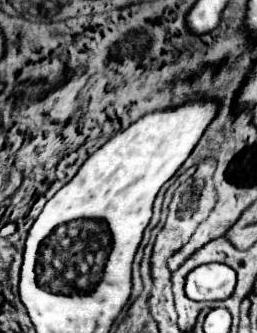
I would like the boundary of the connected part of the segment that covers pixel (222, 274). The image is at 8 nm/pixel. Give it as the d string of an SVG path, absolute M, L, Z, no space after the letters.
M204 264L186 278L186 294L192 300L224 300L232 294L236 272L224 264Z

